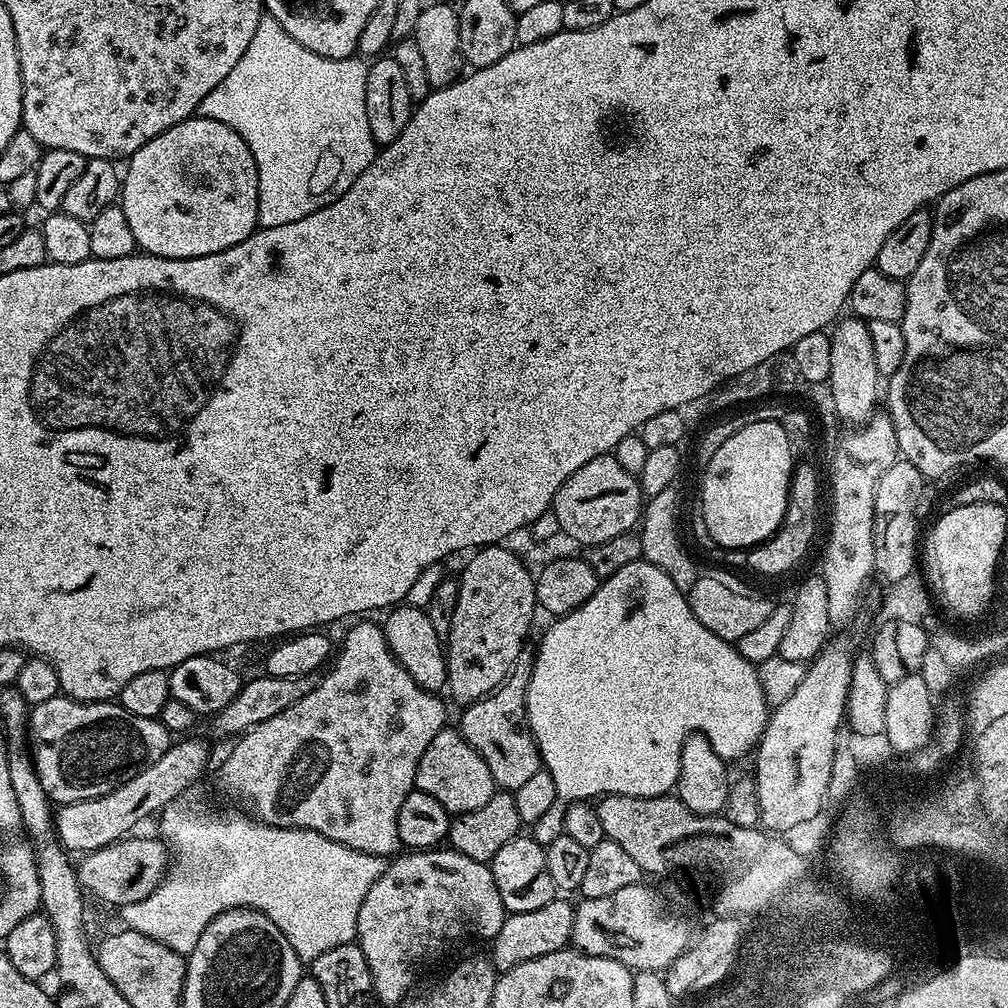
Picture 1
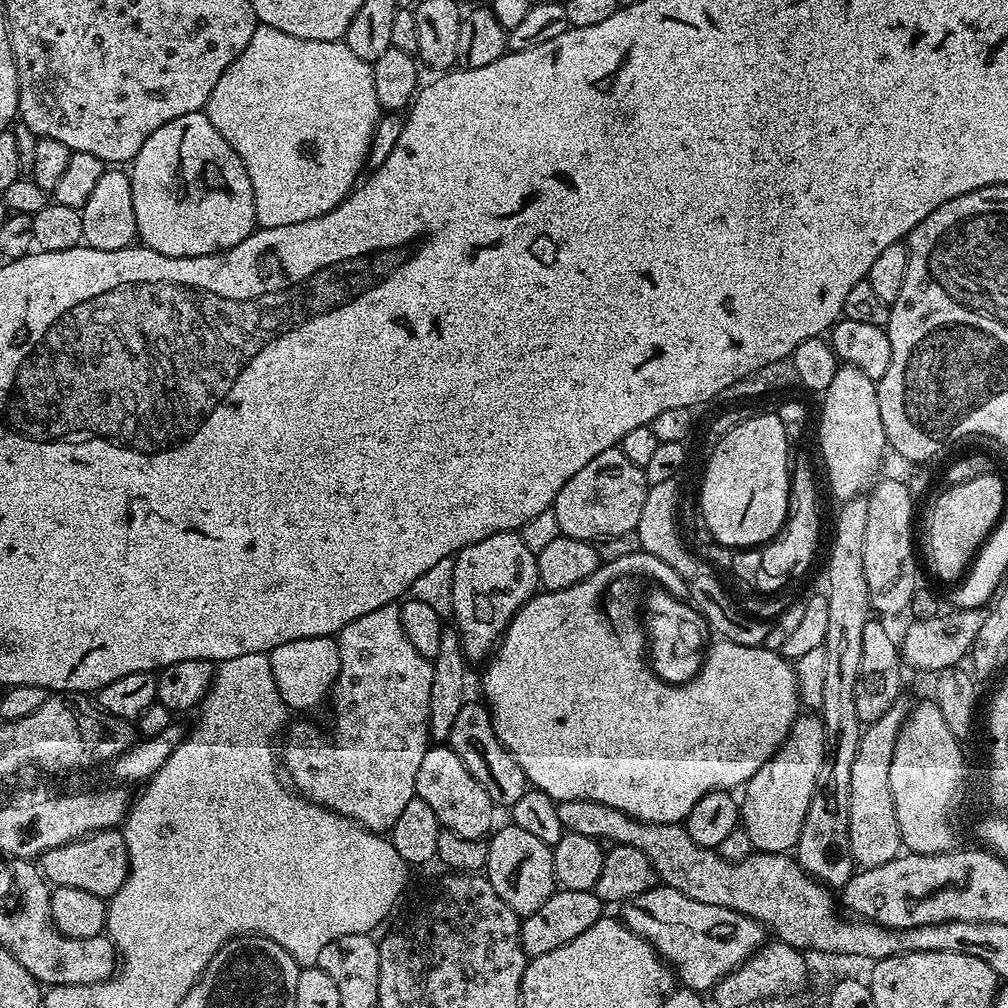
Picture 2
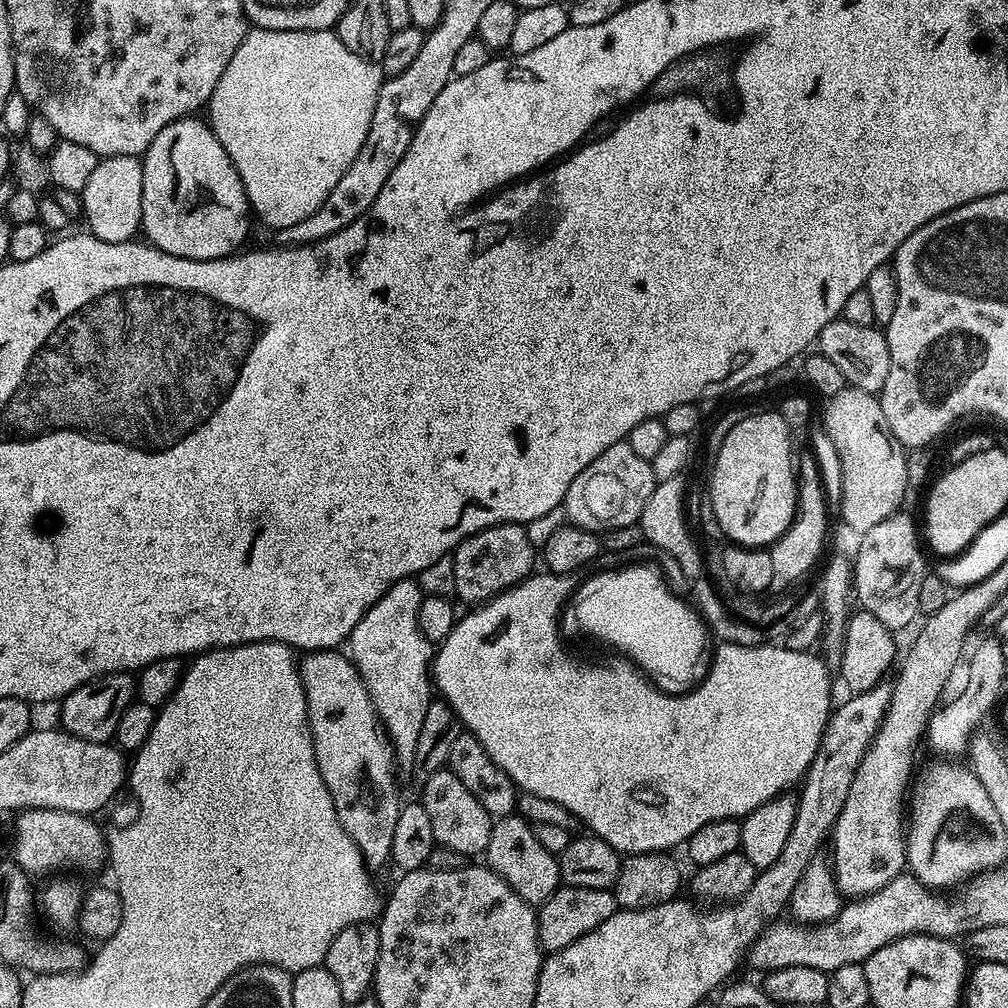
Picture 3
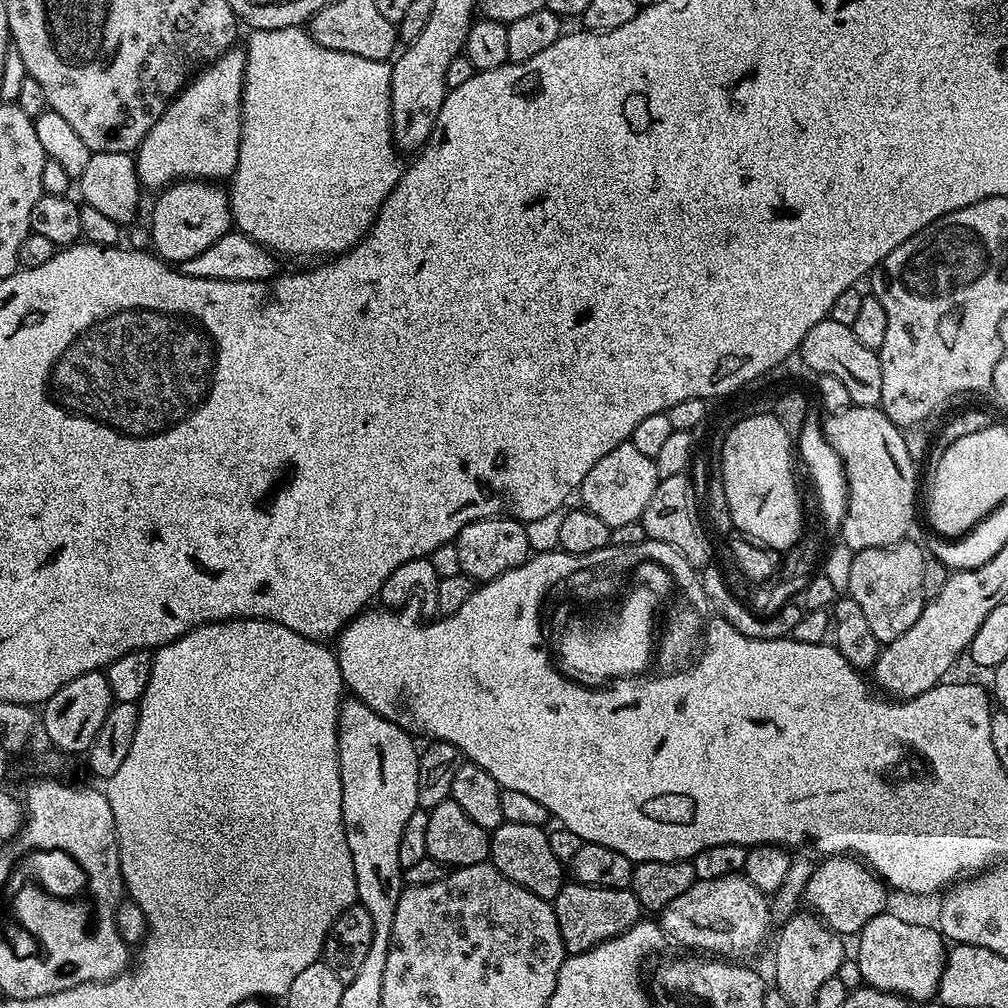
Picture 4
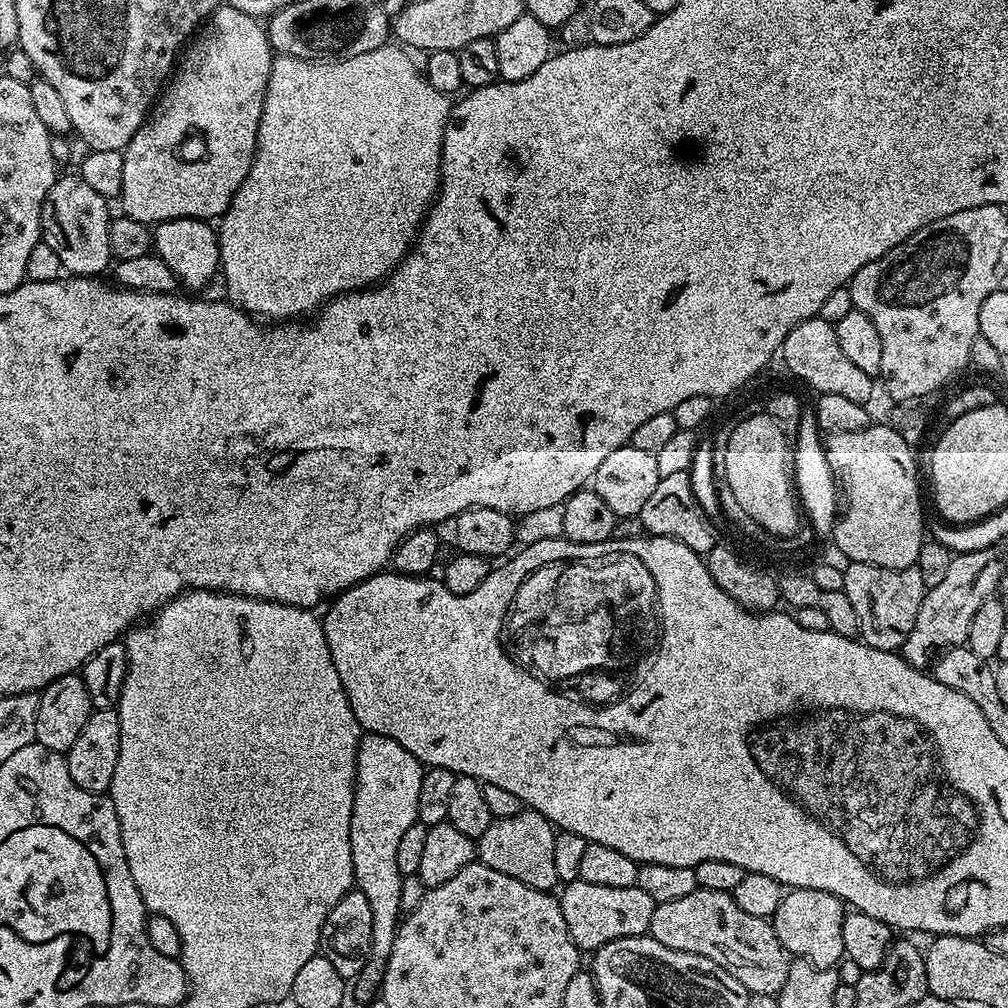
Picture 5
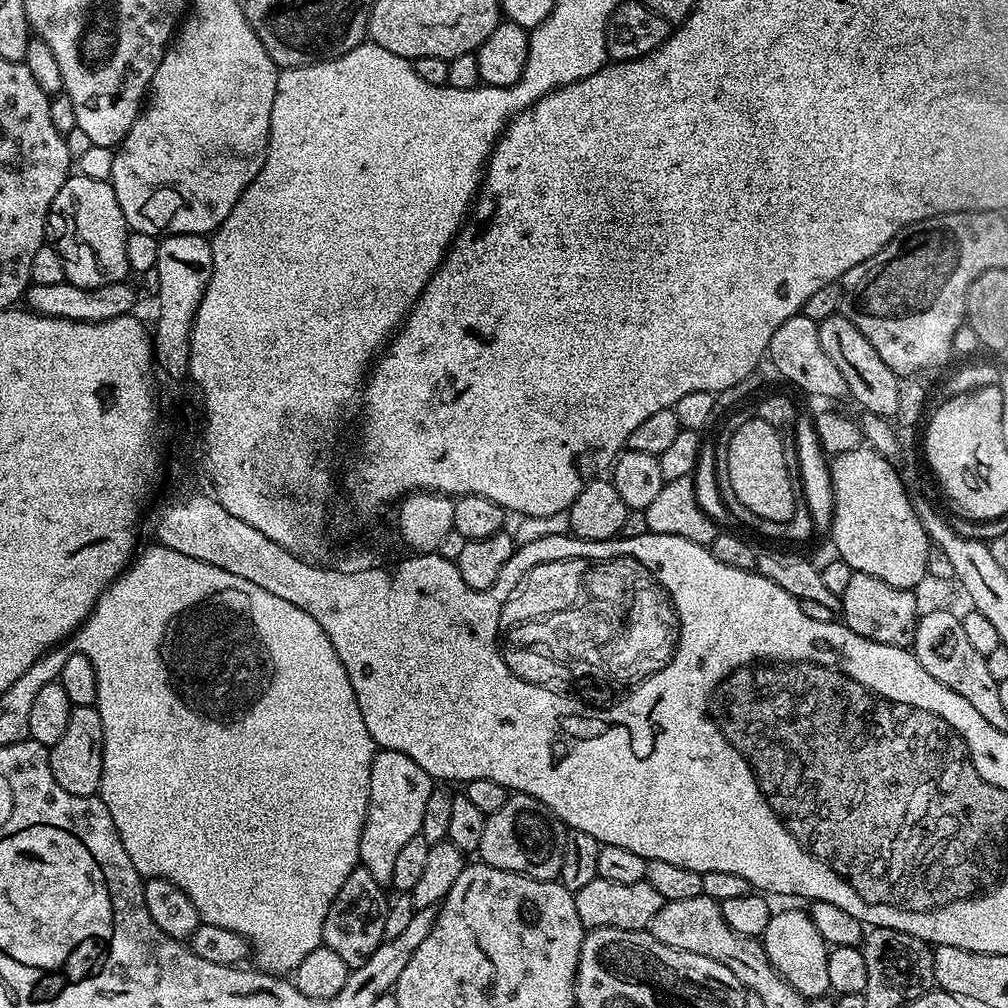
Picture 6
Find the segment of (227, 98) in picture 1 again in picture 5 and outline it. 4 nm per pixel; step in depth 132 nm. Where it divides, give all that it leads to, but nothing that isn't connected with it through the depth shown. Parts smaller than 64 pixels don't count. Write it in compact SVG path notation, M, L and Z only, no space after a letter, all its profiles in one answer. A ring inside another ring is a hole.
M385 46L370 50L370 54L358 54L354 58L331 62L299 60L293 56L281 55L273 59L256 135L256 156L242 186L238 186L230 206L224 211L218 224L219 271L222 276L224 272L227 299L249 316L263 318L268 322L292 322L297 318L307 317L304 316L307 312L315 313L336 296L343 296L345 292L359 292L381 283L389 272L400 265L413 247L424 217L427 216L440 187L440 155L442 138L448 125L450 100L449 97L438 94L438 90L428 84L418 71L418 64L407 56L409 53L403 47L392 47Z

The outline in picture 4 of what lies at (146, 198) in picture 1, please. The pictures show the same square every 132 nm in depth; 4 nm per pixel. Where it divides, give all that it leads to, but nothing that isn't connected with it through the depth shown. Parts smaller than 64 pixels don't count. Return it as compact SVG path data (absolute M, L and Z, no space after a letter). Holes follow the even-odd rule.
M177 180L159 193L152 208L152 244L155 255L165 262L179 262L202 254L233 227L230 196L219 183Z

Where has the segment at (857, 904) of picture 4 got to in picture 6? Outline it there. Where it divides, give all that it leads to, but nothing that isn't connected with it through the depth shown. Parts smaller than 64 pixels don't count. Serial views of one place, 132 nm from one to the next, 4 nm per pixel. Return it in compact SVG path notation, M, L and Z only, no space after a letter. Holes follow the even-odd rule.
M788 908L785 912L777 911L766 926L762 943L770 966L787 984L794 986L798 994L805 998L824 998L830 992L830 973L828 953L830 945L822 938L818 926L814 926L811 915L800 908Z

